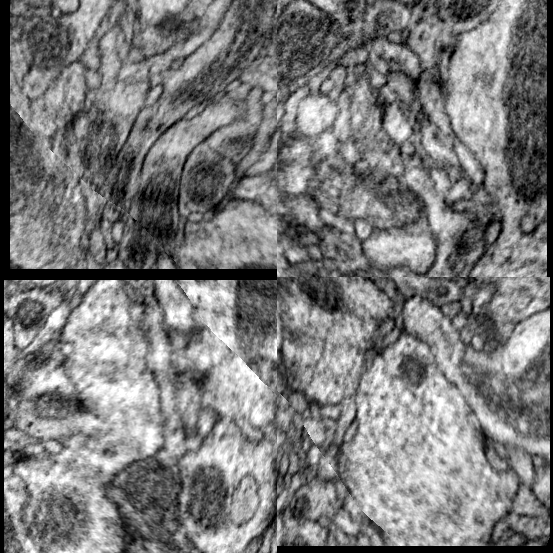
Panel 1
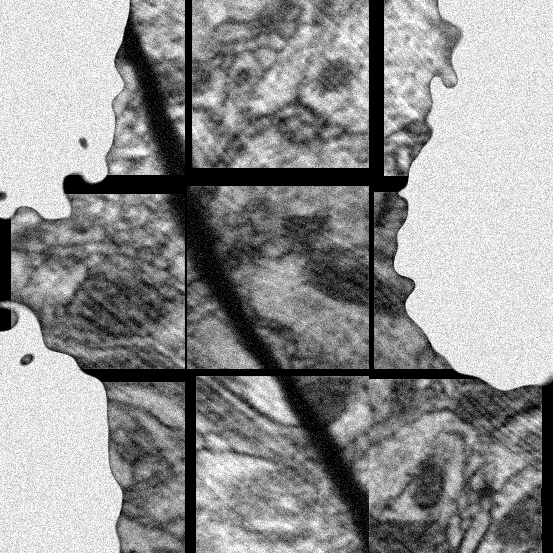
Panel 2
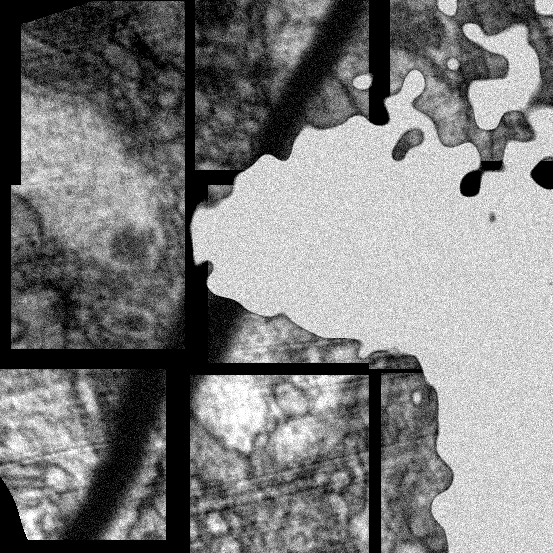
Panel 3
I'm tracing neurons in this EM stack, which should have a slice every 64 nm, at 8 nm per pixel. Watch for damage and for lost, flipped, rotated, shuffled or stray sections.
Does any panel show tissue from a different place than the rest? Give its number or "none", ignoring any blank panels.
none

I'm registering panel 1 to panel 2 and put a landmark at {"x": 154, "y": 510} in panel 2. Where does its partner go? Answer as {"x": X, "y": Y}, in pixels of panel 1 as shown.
{"x": 110, "y": 36}

